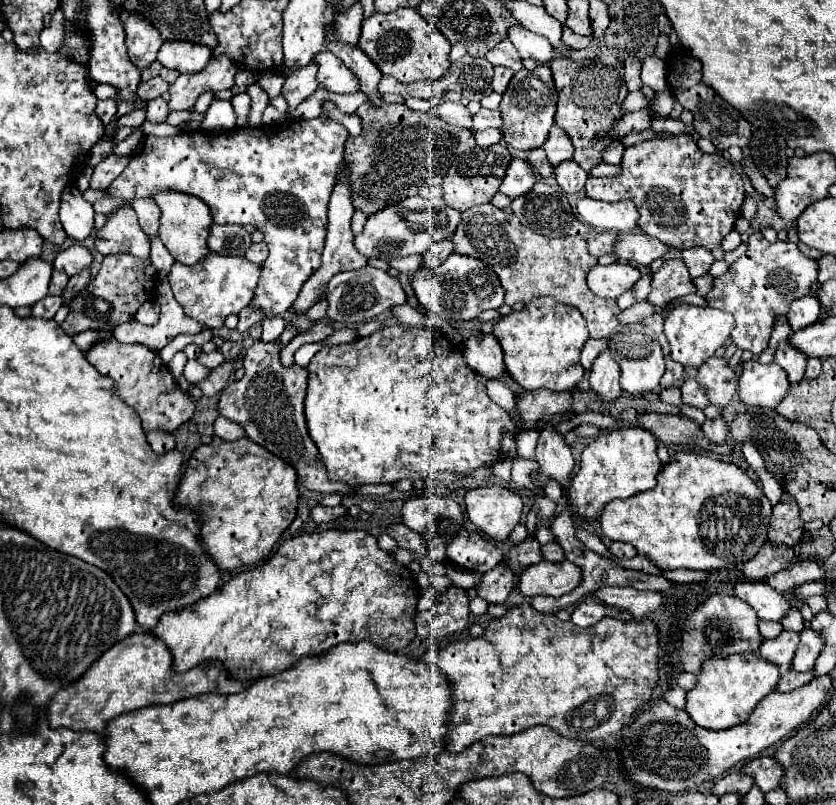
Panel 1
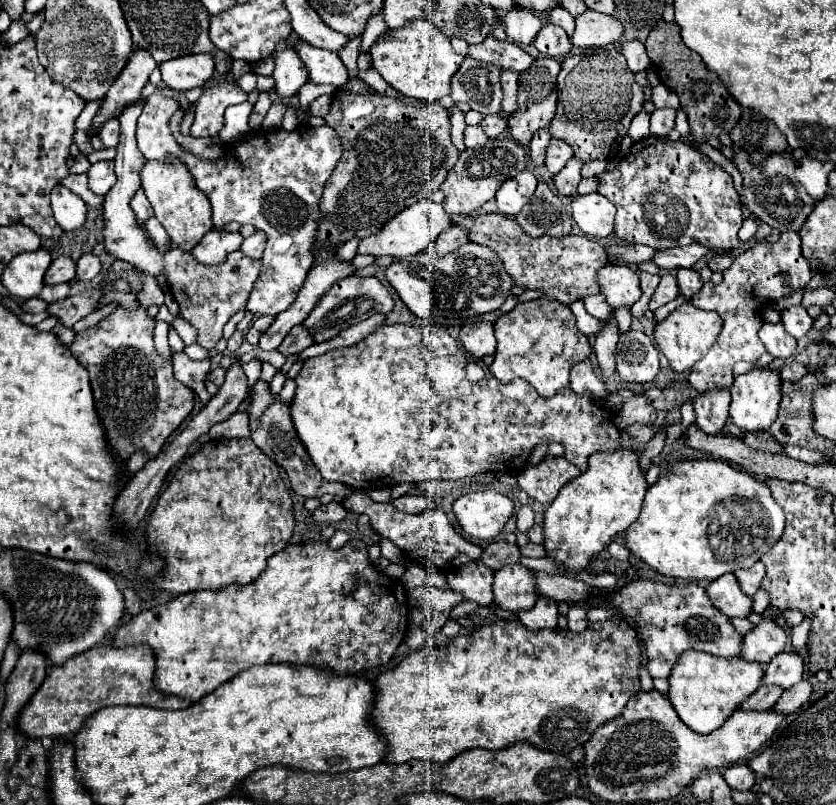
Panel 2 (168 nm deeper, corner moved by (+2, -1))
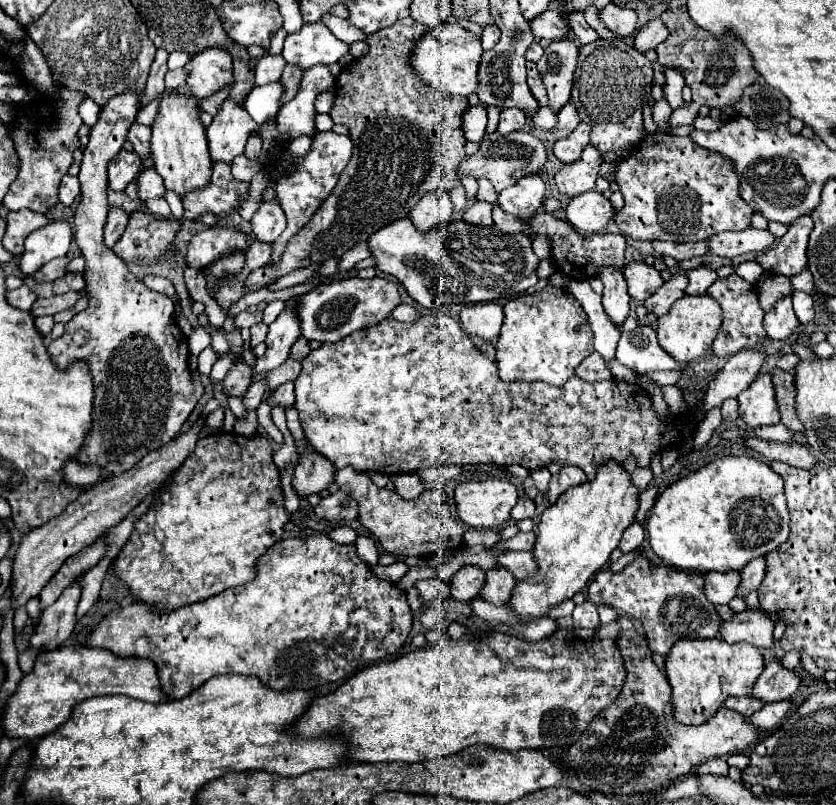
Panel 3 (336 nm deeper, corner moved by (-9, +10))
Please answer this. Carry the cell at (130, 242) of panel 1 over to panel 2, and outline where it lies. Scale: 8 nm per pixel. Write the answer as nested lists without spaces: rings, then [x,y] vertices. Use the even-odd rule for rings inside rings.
[[[136,101],[136,105],[128,105],[128,109],[120,111],[120,141],[116,145],[116,185],[104,197],[104,251],[120,261],[126,261],[144,273],[158,277],[164,275],[170,291],[178,303],[178,317],[186,319],[198,329],[198,345],[204,349],[212,349],[222,337],[222,327],[236,313],[242,311],[246,299],[258,279],[262,261],[250,259],[242,251],[234,251],[220,265],[200,265],[190,253],[184,253],[172,247],[172,253],[160,255],[158,249],[146,237],[146,231],[140,229],[134,211],[130,209],[130,199],[142,187],[140,169],[144,167],[144,155],[136,145],[136,123],[142,113],[144,103]]]

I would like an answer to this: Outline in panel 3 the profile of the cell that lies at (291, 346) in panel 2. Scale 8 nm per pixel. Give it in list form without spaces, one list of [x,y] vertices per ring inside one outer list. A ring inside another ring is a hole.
[[[301,336],[295,344],[293,344],[293,348],[291,348],[291,358],[293,360],[301,360],[303,356],[307,356],[311,352],[311,348],[309,348],[309,342]]]

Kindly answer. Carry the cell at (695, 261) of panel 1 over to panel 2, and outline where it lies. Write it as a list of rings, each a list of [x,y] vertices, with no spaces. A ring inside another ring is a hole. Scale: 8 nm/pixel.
[[[684,267],[684,269],[678,269],[678,273],[676,273],[676,277],[678,277],[678,287],[680,287],[680,295],[684,295],[684,297],[692,297],[700,287],[702,287],[702,277],[700,277],[700,273],[696,271],[696,269],[692,269],[692,267]]]

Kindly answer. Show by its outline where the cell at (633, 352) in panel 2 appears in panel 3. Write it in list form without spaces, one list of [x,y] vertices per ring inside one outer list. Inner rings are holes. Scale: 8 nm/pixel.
[[[637,326],[633,332],[623,332],[617,346],[617,360],[637,374],[651,370],[682,370],[687,363],[675,362],[657,342],[653,326]]]

